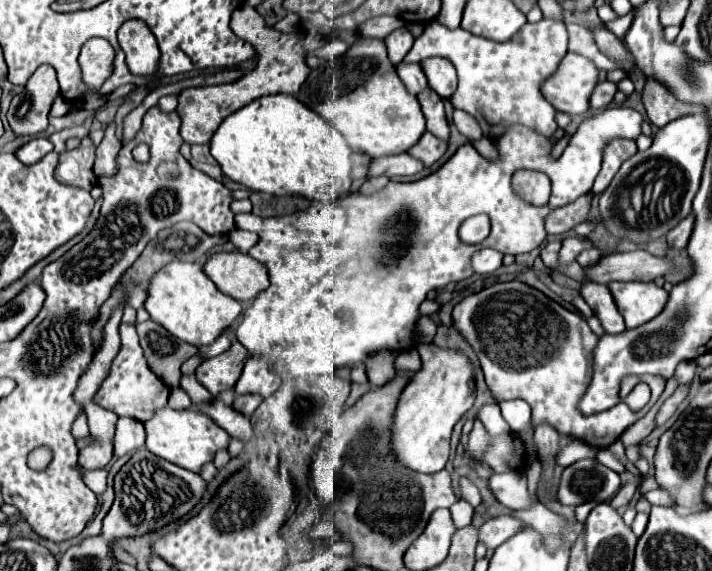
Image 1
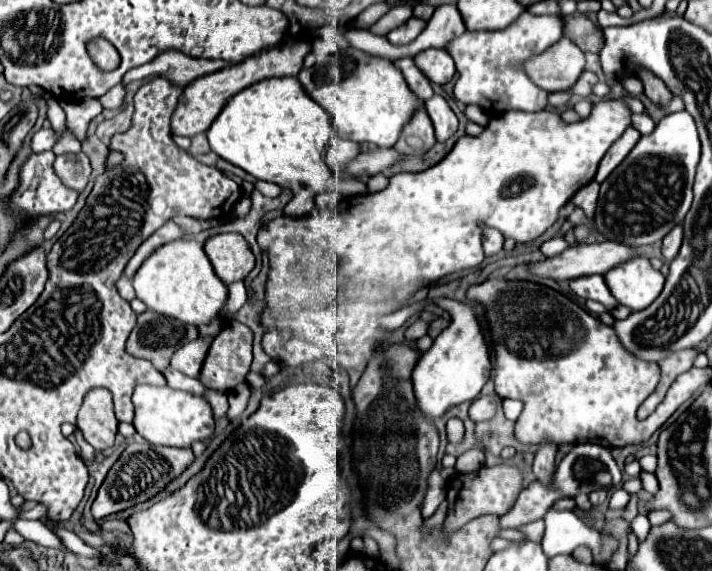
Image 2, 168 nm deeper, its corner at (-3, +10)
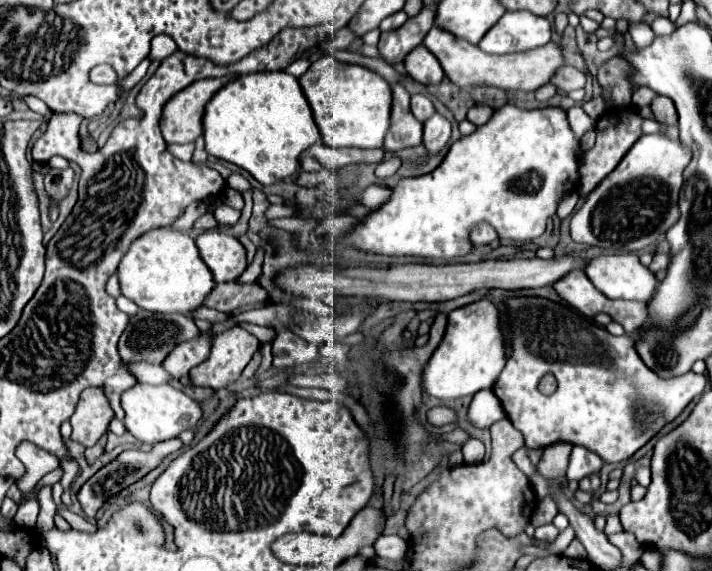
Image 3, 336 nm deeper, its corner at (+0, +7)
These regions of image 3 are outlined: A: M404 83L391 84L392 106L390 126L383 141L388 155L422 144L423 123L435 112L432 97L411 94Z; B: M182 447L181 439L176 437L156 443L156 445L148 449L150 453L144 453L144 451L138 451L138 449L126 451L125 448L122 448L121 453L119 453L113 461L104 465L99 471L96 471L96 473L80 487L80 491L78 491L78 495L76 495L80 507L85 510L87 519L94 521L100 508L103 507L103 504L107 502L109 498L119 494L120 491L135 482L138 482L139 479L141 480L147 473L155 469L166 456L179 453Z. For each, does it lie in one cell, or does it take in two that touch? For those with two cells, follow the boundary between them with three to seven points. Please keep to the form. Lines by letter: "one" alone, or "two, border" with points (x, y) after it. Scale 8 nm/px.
A: two, border (411, 94), (410, 111), (422, 124)
B: one

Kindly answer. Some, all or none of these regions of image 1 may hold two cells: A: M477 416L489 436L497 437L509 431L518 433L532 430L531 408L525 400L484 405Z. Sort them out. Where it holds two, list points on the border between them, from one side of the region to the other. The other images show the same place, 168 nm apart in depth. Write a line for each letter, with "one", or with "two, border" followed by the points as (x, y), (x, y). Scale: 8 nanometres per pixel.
A: two, border (499, 403), (498, 407), (501, 417), (511, 430)

